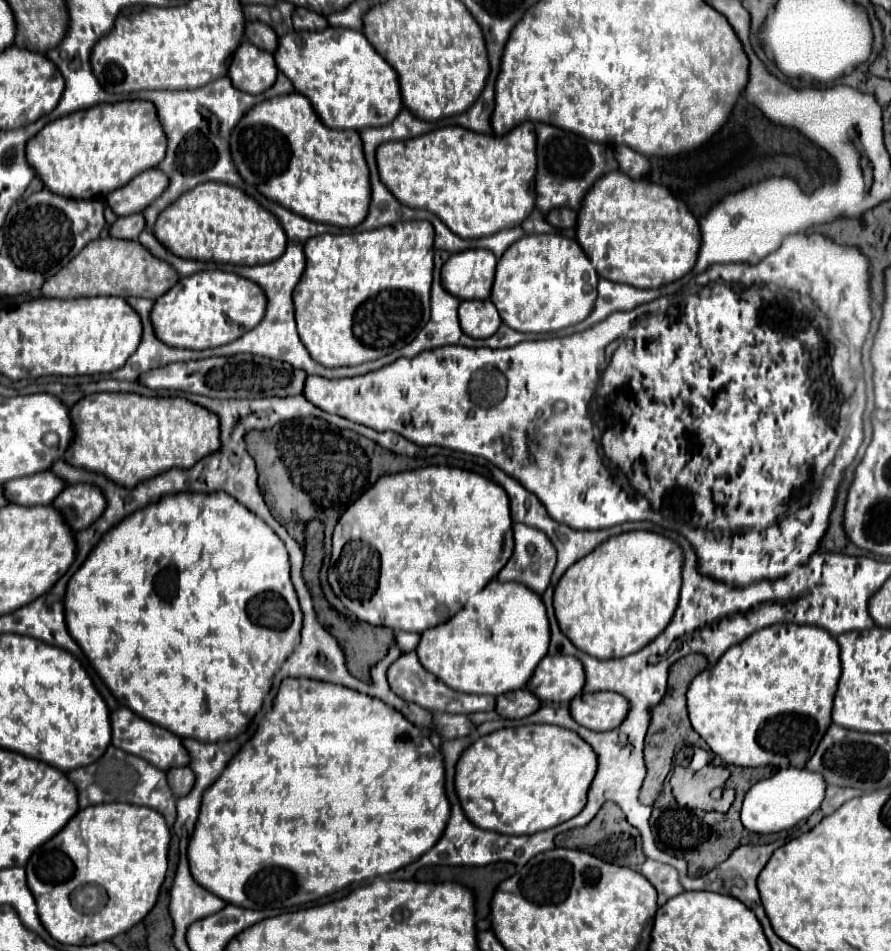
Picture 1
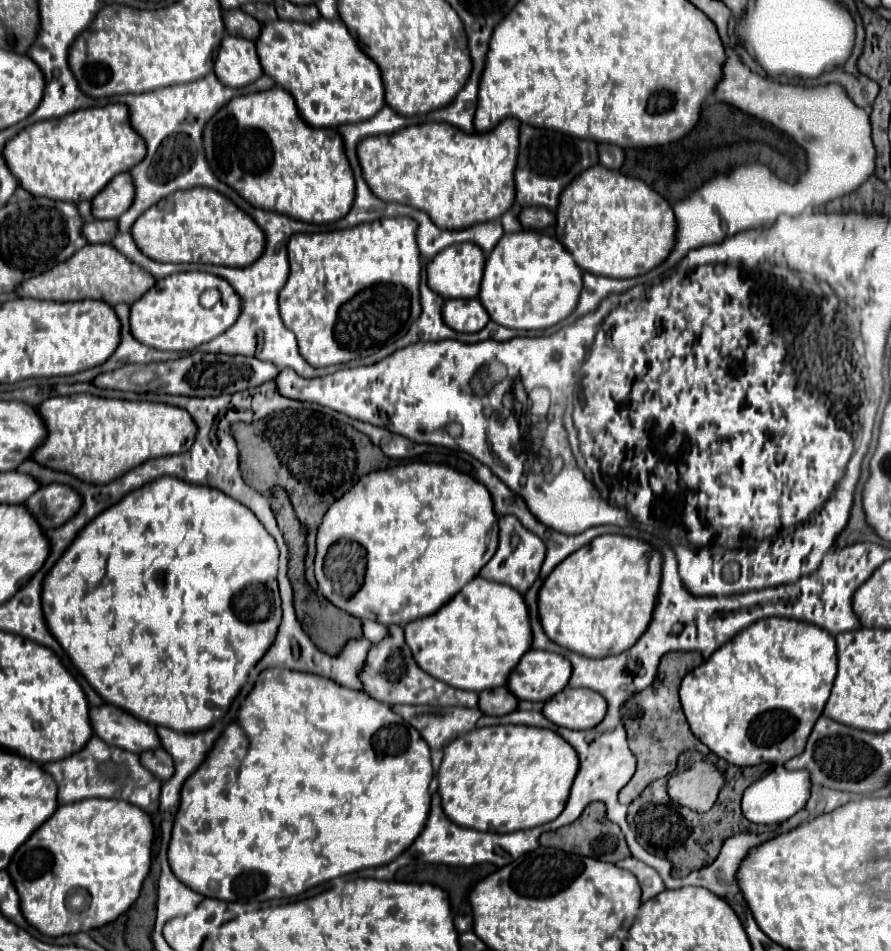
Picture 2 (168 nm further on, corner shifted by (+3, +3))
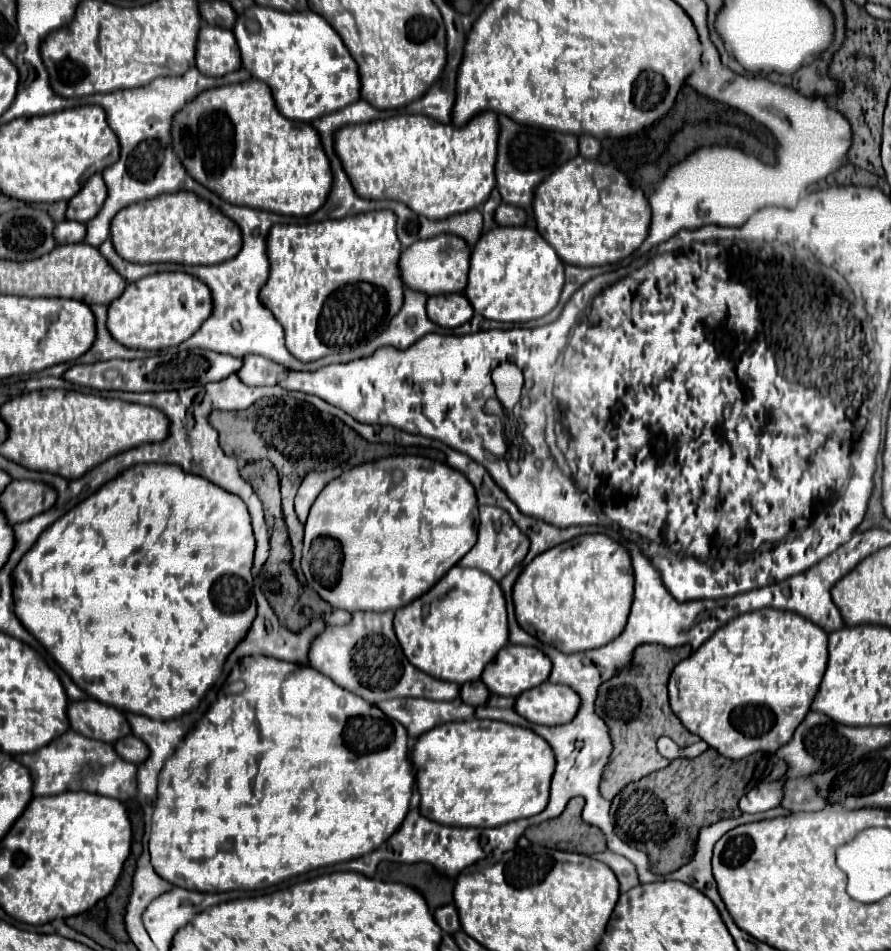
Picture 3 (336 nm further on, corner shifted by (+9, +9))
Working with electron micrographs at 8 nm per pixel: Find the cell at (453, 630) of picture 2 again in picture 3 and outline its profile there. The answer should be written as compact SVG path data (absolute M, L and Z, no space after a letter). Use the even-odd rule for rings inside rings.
M452 566L426 596L422 594L396 612L394 632L416 668L434 678L464 684L478 680L490 658L508 642L506 602L494 578L482 570Z

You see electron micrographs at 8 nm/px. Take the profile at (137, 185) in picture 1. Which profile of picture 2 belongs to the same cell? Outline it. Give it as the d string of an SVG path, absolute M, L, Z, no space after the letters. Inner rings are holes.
M130 172L116 176L94 200L92 200L92 214L100 220L116 220L122 216L136 196L136 188L132 182Z

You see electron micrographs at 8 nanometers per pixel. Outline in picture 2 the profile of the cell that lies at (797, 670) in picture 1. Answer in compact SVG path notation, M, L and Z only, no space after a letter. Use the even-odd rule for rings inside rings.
M766 618L744 628L682 680L680 702L690 730L710 752L736 766L762 762L784 764L804 752L804 744L820 718L836 678L836 642L826 630L790 618Z

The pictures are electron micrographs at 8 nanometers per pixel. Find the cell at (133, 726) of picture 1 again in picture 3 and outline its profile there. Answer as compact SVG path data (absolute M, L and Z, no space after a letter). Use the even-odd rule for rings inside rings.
M94 698L70 702L66 712L70 728L86 738L114 744L118 738L130 734L124 714L108 704L96 702Z

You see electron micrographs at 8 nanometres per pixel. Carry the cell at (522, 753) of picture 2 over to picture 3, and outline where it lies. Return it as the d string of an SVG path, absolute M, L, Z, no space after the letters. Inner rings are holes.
M472 718L436 726L410 752L420 792L420 814L444 826L494 828L544 810L554 774L554 752L528 728Z

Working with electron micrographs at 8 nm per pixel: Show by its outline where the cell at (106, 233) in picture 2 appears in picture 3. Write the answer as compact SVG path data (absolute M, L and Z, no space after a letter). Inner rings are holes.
M60 222L54 228L54 238L58 238L58 244L72 244L72 242L80 242L86 236L86 226L78 224L78 222Z

